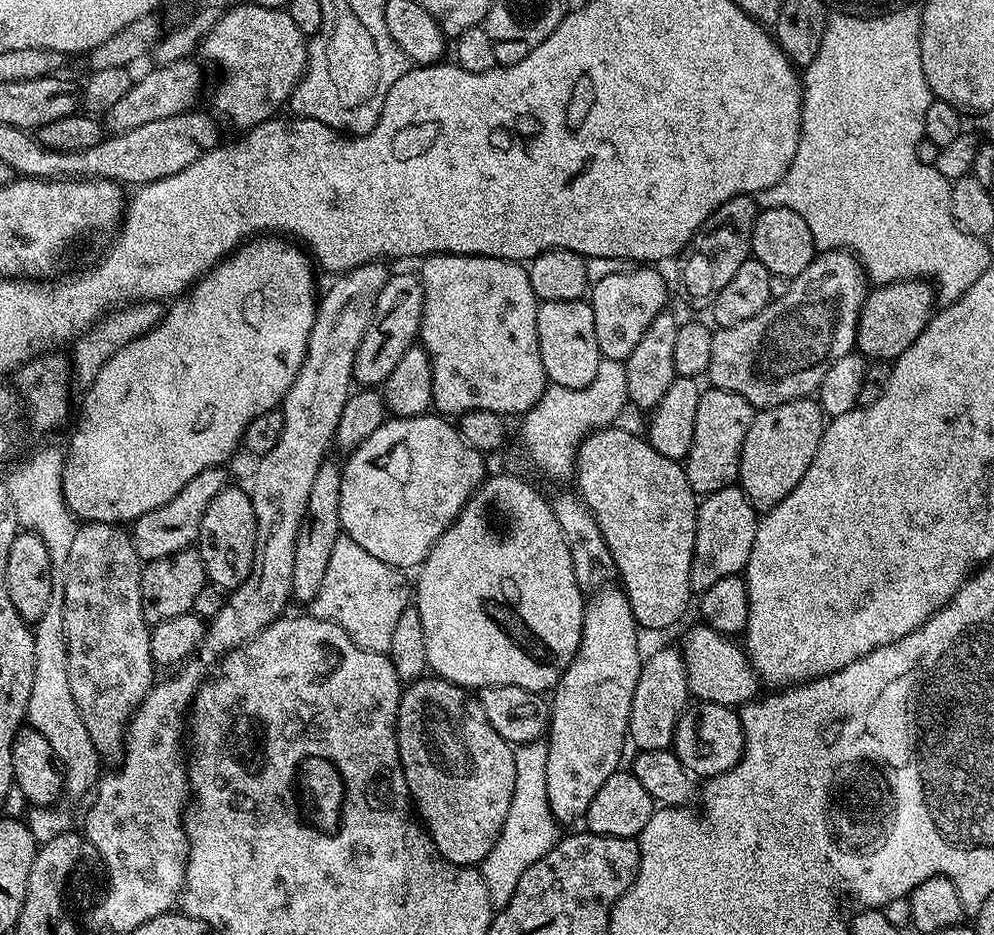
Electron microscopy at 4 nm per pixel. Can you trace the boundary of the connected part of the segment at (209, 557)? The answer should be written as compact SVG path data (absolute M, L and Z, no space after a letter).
M226 486L210 502L202 518L198 551L207 579L221 590L237 588L244 584L256 561L256 515L252 497L240 488Z

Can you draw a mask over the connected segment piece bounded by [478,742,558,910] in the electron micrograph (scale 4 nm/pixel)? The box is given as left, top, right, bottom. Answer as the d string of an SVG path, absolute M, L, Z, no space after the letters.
M544 742L519 745L514 751L514 798L510 798L510 810L490 854L479 864L480 876L486 882L493 909L505 908L514 898L518 878L538 862L556 845L558 822L552 817L546 794L546 758L548 745Z

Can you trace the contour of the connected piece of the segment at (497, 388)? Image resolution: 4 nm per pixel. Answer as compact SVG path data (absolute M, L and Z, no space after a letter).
M451 254L430 256L421 264L424 265L418 269L418 275L420 284L424 288L424 313L420 319L418 340L422 347L428 351L428 357L432 360L432 402L435 411L448 418L459 418L464 413L474 410L490 410L505 418L516 415L519 417L528 412L542 398L542 394L550 381L542 366L542 350L538 346L538 310L540 304L534 294L534 286L530 286L527 267L515 260L503 260L489 256L453 256Z

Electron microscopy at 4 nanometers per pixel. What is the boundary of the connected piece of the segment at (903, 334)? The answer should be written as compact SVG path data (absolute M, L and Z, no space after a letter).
M896 280L892 284L881 284L873 287L864 299L860 308L860 317L856 323L855 351L872 362L894 362L903 354L910 345L922 334L922 330L928 325L934 315L934 288L927 280Z

